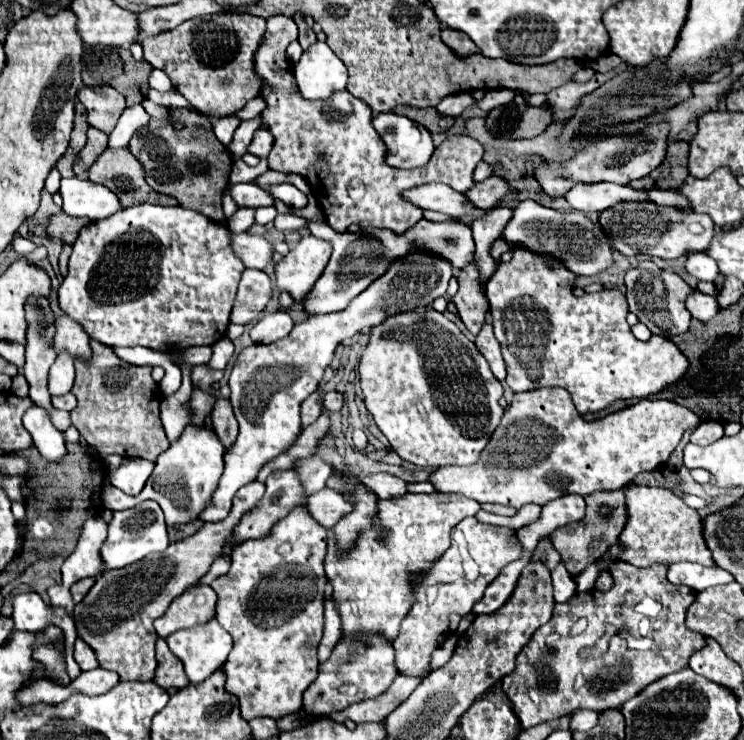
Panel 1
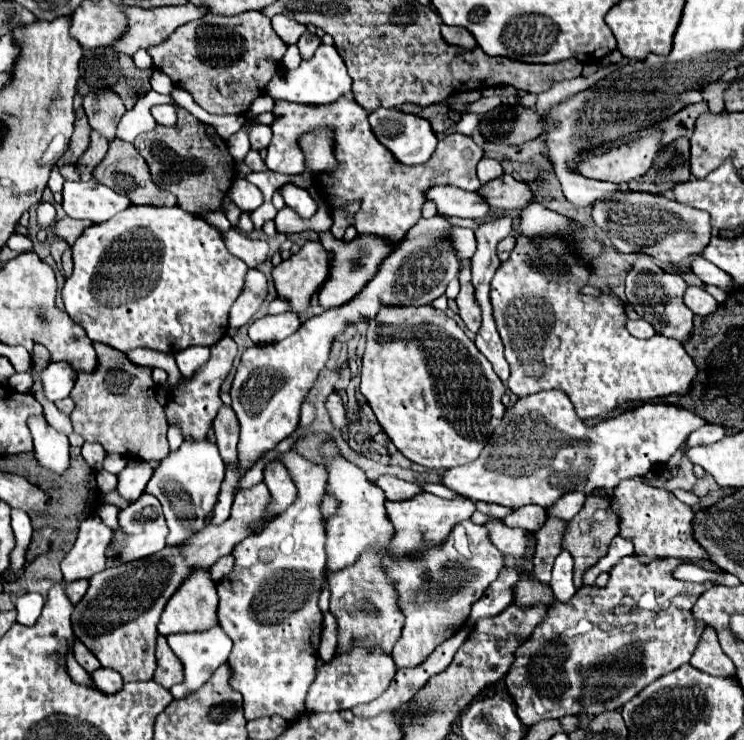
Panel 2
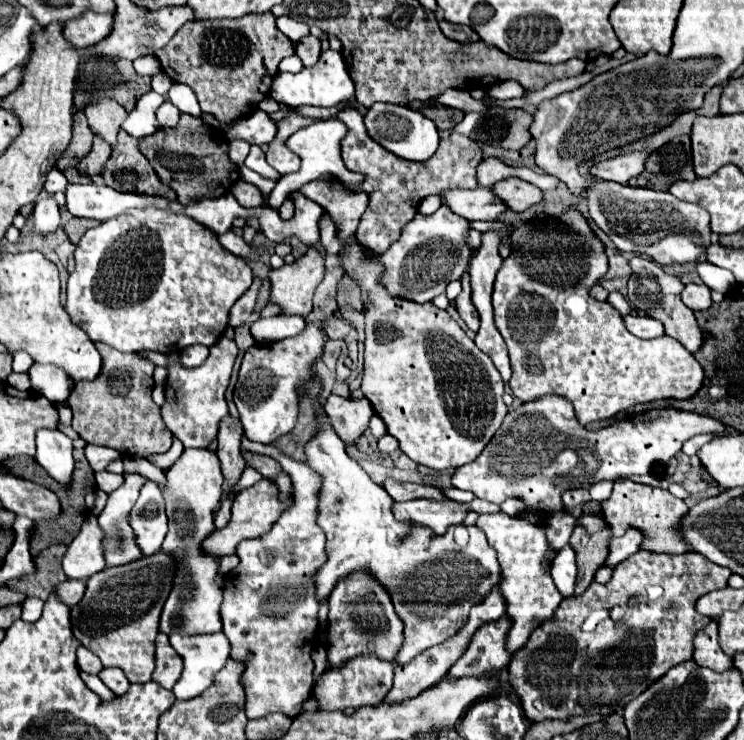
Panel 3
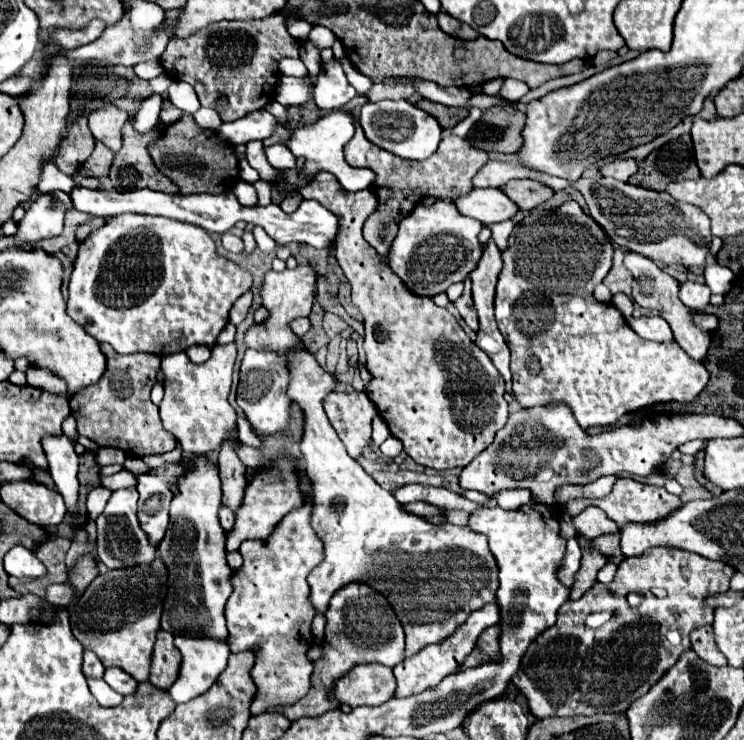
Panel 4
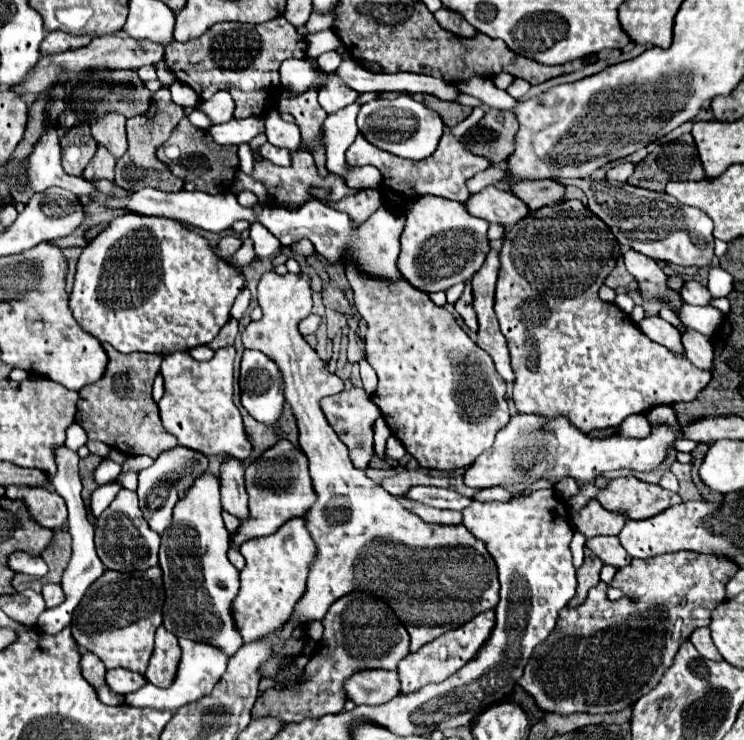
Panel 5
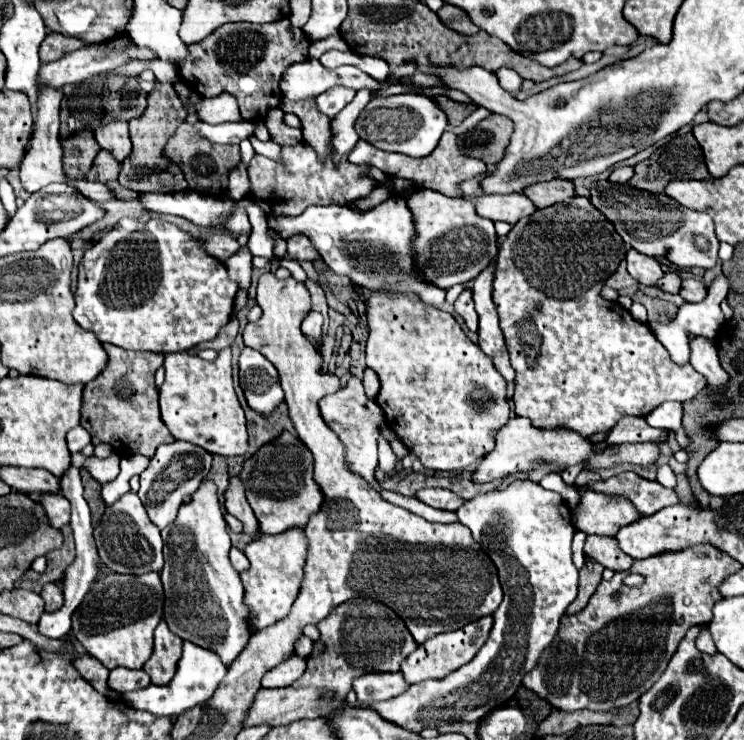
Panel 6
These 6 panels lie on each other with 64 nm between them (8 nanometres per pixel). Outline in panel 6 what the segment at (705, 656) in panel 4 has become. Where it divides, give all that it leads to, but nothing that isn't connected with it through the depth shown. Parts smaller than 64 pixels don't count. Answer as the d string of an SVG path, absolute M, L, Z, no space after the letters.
M706 628L700 630L700 634L696 638L696 648L700 648L700 652L706 652L706 654L716 654L716 646L714 646L712 636Z

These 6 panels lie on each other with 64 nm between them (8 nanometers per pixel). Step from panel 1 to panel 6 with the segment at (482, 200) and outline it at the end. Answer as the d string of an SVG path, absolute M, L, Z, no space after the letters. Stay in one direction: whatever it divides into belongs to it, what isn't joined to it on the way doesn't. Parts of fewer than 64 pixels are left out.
M554 178L548 182L532 184L532 186L524 188L522 194L528 196L532 200L532 204L536 204L536 208L546 208L550 204L564 202L564 200L572 198L574 196L574 184L570 180Z

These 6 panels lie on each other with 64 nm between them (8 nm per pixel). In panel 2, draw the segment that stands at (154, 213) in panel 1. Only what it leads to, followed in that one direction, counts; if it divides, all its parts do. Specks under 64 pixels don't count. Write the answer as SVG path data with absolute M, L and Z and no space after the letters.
M130 206L124 212L116 214L114 218L100 222L100 224L92 224L90 228L86 228L82 232L82 236L76 240L76 244L72 246L72 260L74 260L74 270L72 276L66 278L66 284L62 288L62 302L64 302L64 310L68 312L68 316L80 324L88 338L94 342L102 342L108 344L120 352L132 350L132 348L150 348L150 350L158 350L158 352L178 352L184 350L188 346L212 346L216 344L228 330L228 312L230 306L234 304L234 300L238 298L238 294L244 288L244 276L248 272L248 266L232 256L228 252L228 248L224 246L222 240L222 232L216 232L216 228L208 226L208 222L196 214L184 212L182 208L174 206L174 208L158 208L158 206Z

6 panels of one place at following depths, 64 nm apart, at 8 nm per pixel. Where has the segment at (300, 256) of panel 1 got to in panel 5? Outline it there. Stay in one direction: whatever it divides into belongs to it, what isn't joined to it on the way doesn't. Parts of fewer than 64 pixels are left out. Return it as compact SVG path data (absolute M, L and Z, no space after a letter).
M274 270L266 272L258 284L258 302L260 302L264 316L262 320L250 322L246 326L242 340L246 348L264 352L282 370L284 396L286 396L286 402L292 406L294 416L298 420L300 448L308 458L310 478L312 478L312 486L316 492L316 504L312 504L312 508L306 514L306 526L312 538L316 540L318 556L314 564L310 566L306 594L296 606L296 616L300 616L300 622L322 620L334 600L338 600L340 596L346 596L352 590L364 590L384 600L396 612L396 616L400 618L400 622L410 634L410 652L416 652L418 648L436 640L444 632L466 624L476 614L496 608L498 590L500 590L498 570L496 570L496 562L486 550L486 544L474 538L472 532L462 524L458 526L428 524L420 516L402 508L402 504L396 502L392 494L388 494L380 484L370 480L362 470L354 468L352 460L348 458L348 450L344 442L338 438L338 434L328 424L320 408L320 398L342 392L344 382L336 374L328 372L326 364L318 358L318 354L308 346L308 342L298 332L298 322L306 318L312 310L310 276L304 272L300 274L288 272L284 276L276 274Z

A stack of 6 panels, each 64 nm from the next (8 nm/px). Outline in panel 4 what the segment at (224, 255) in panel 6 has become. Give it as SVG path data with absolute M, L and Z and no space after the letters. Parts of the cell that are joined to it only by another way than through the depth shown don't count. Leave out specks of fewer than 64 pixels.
M230 232L222 234L222 246L224 246L226 250L230 250L230 252L242 252L242 250L244 250L242 238L238 238L238 236L230 234Z

